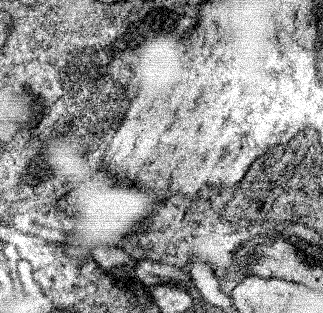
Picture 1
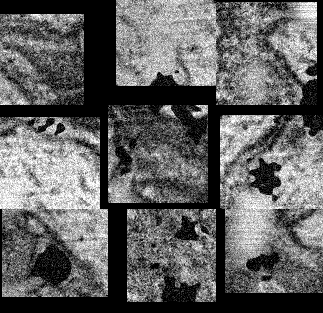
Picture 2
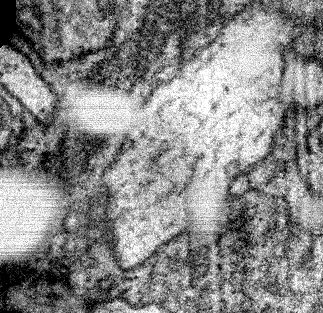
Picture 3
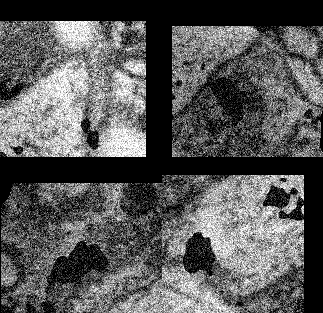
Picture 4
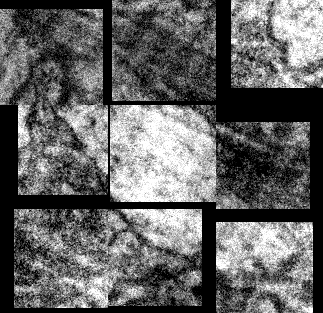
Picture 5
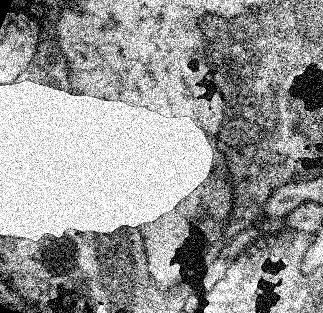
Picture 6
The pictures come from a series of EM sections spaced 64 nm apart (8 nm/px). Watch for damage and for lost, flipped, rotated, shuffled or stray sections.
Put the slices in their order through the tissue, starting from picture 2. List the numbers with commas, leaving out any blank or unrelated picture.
2, 3, 5, 4, 6, 1

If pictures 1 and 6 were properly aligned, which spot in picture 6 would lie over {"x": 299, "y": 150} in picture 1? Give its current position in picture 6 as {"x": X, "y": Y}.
{"x": 219, "y": 32}

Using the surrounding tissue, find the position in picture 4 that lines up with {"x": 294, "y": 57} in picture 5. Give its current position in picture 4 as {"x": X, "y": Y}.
{"x": 101, "y": 208}

